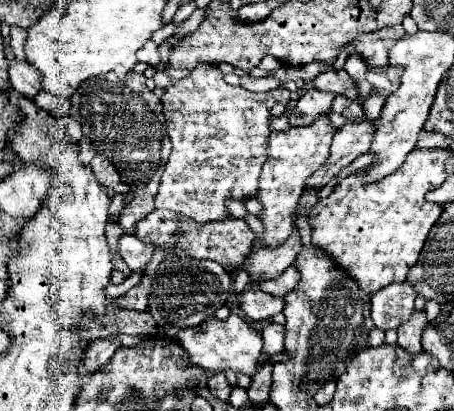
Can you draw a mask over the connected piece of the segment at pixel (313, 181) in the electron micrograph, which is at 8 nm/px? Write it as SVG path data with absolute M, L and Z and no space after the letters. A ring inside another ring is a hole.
M362 120L360 124L348 122L342 128L338 128L332 138L330 156L328 156L326 164L322 168L318 168L306 180L306 188L308 190L324 188L340 172L340 168L348 166L358 156L362 156L370 148L370 130L374 130L370 120Z

